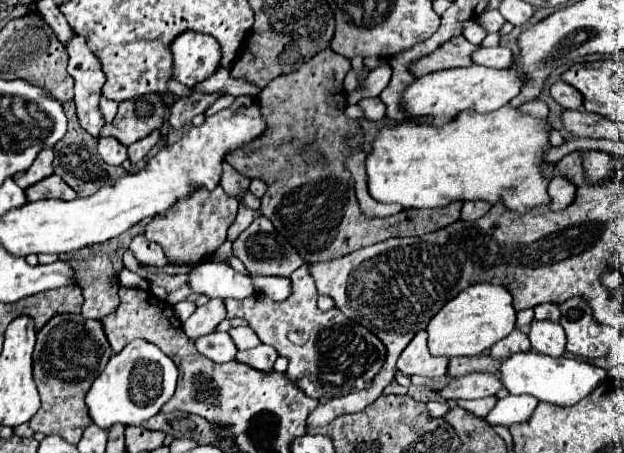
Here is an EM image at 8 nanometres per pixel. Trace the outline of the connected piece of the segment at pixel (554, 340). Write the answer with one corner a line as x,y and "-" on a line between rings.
538,320
530,324
530,342
532,348
540,354
548,356
562,356
566,352
566,336
558,322
552,320

